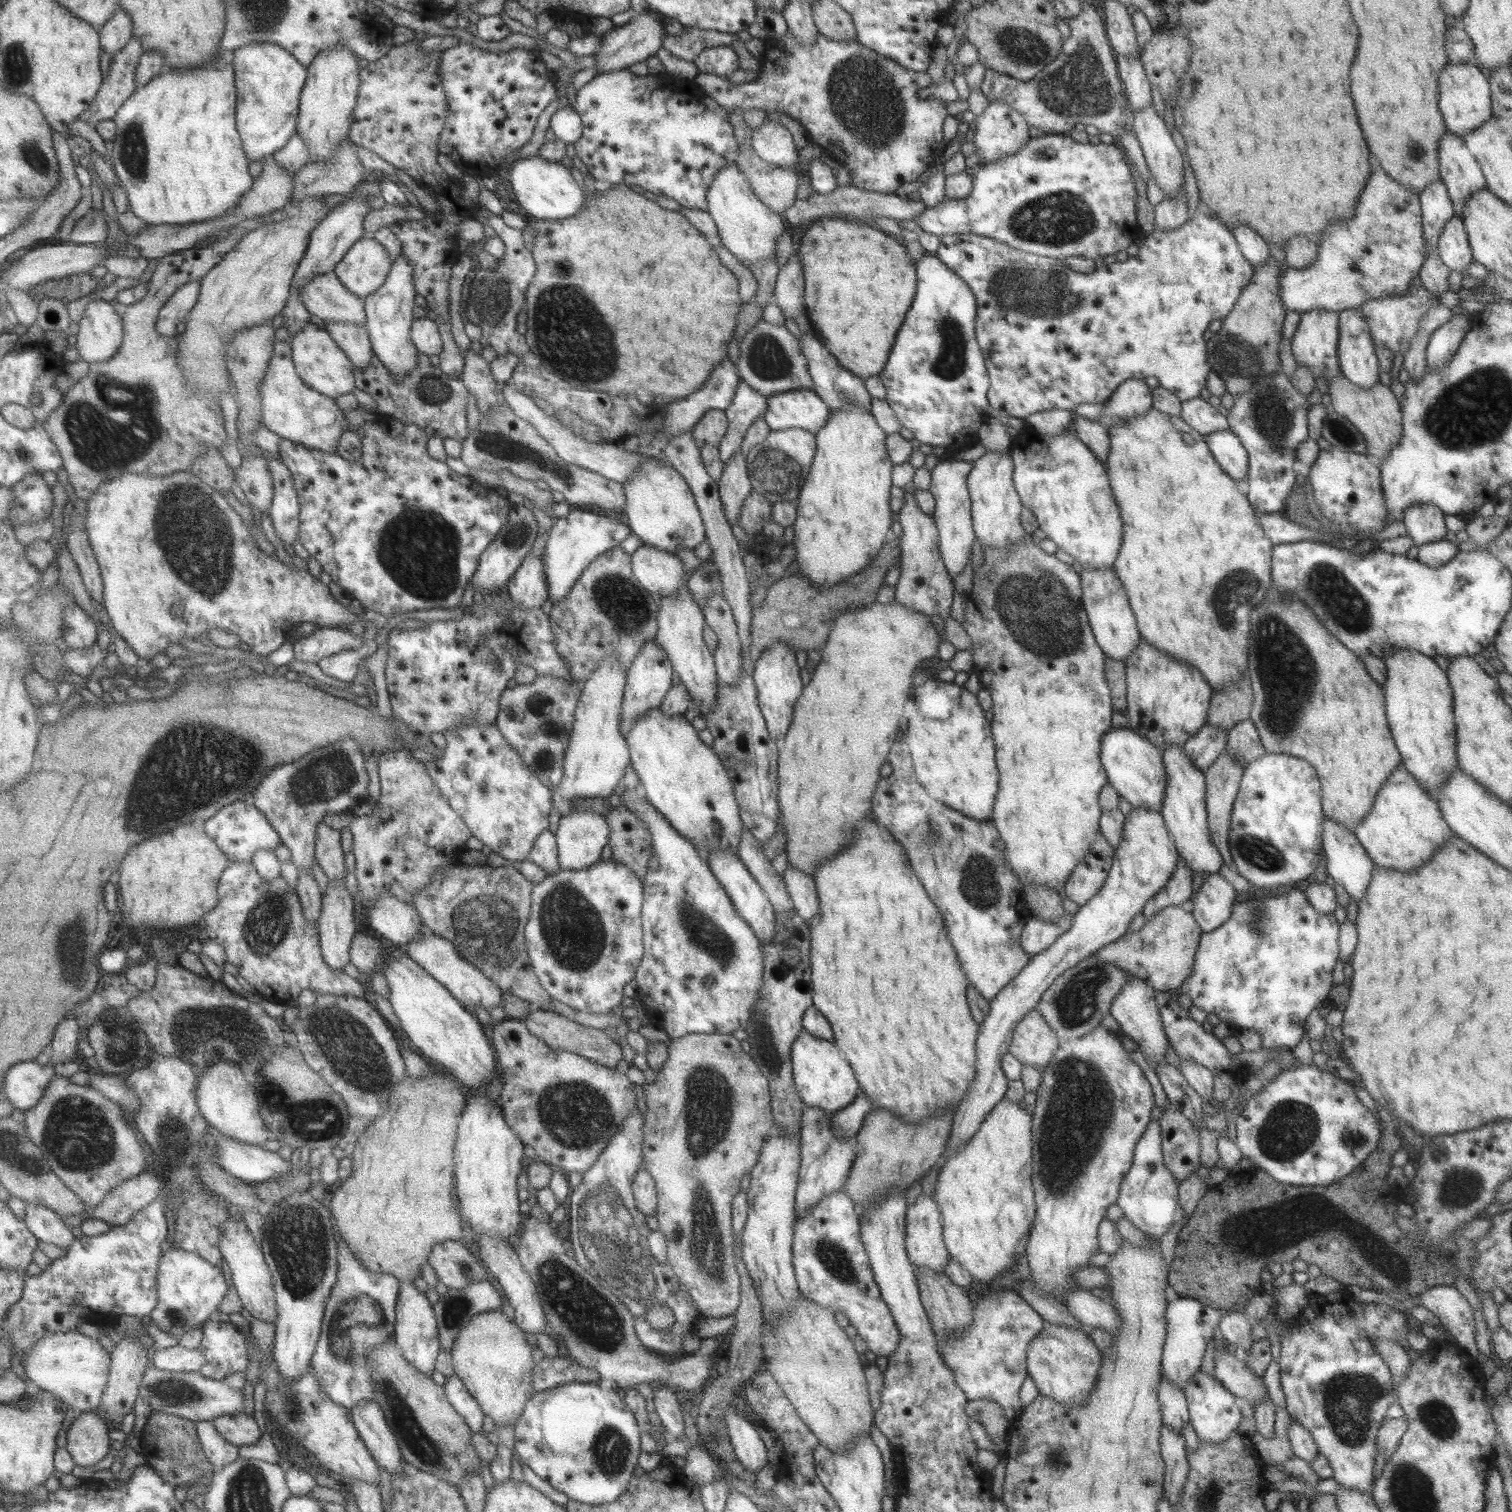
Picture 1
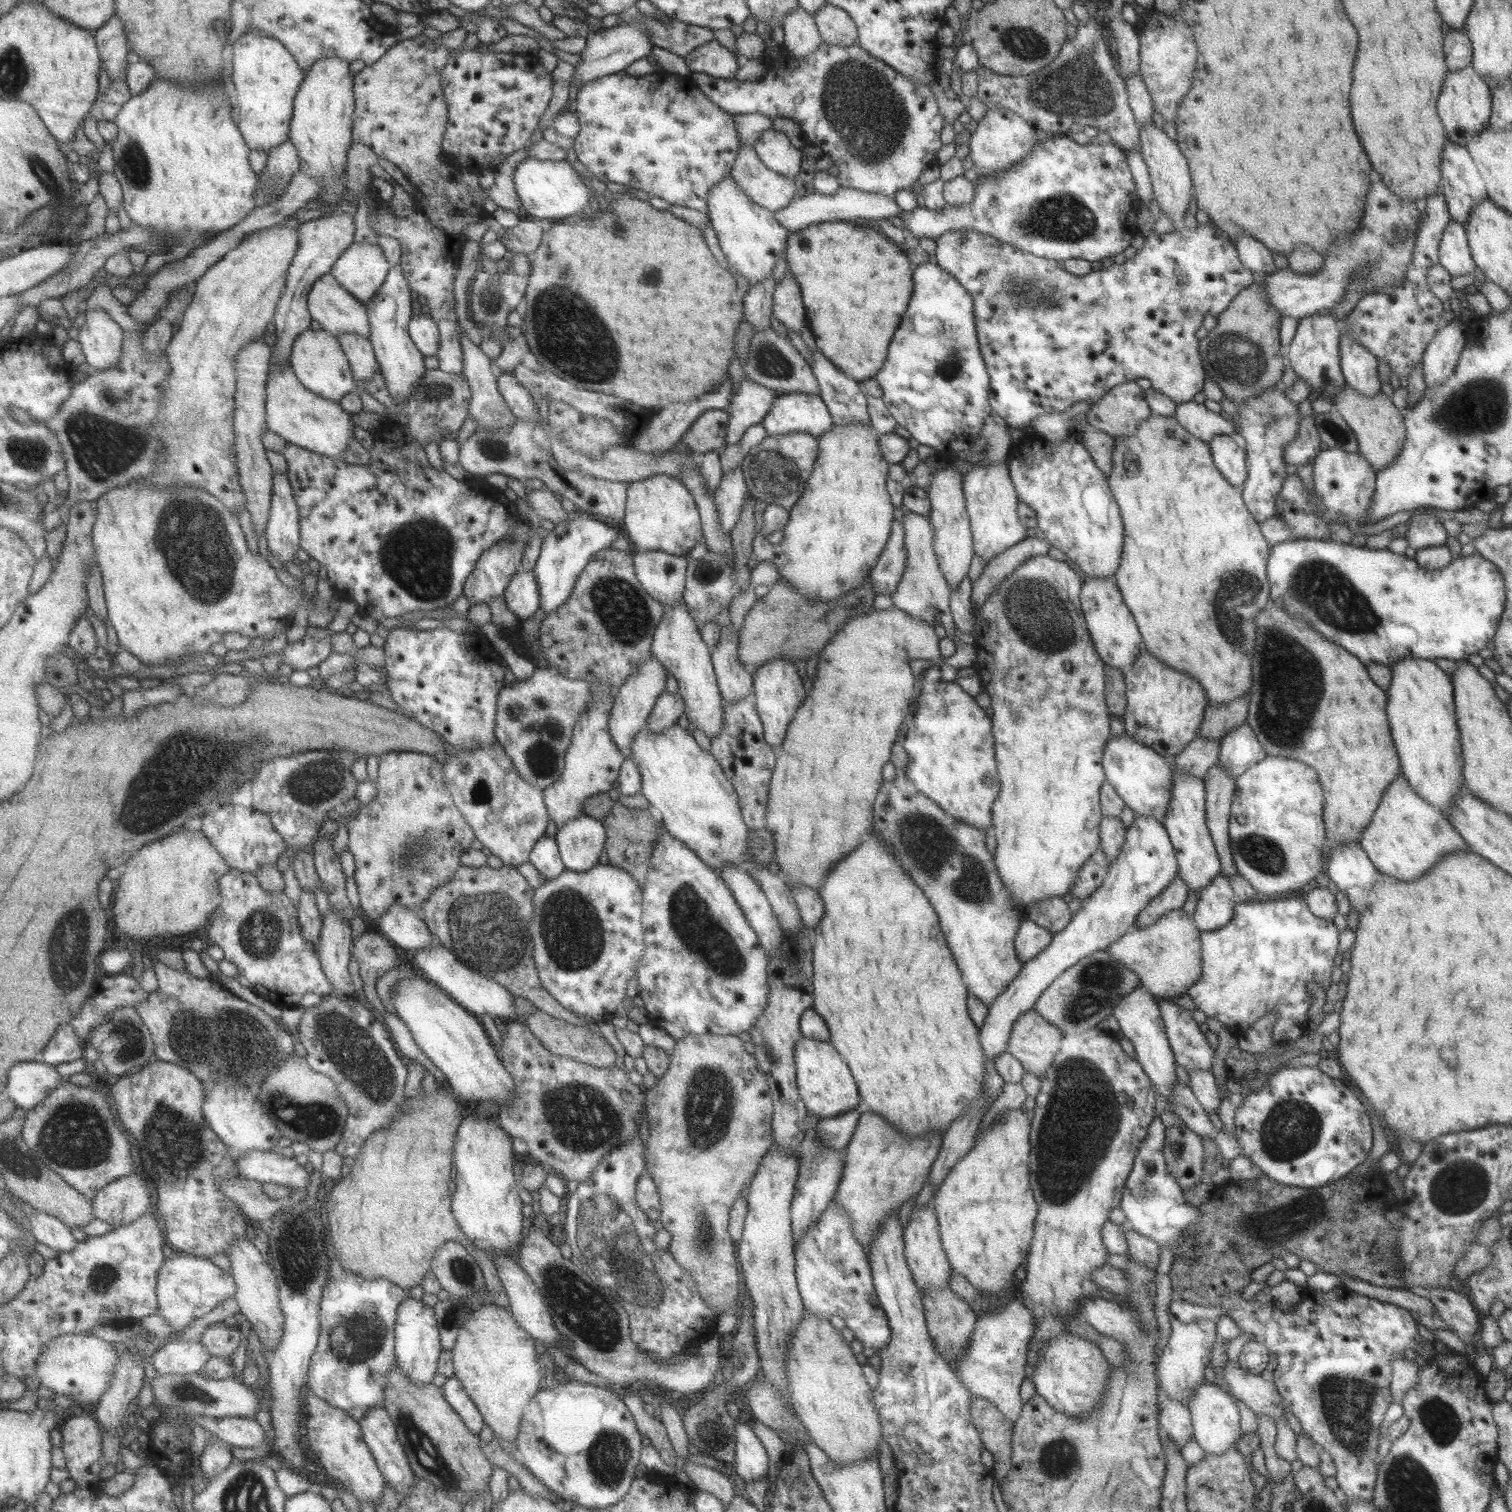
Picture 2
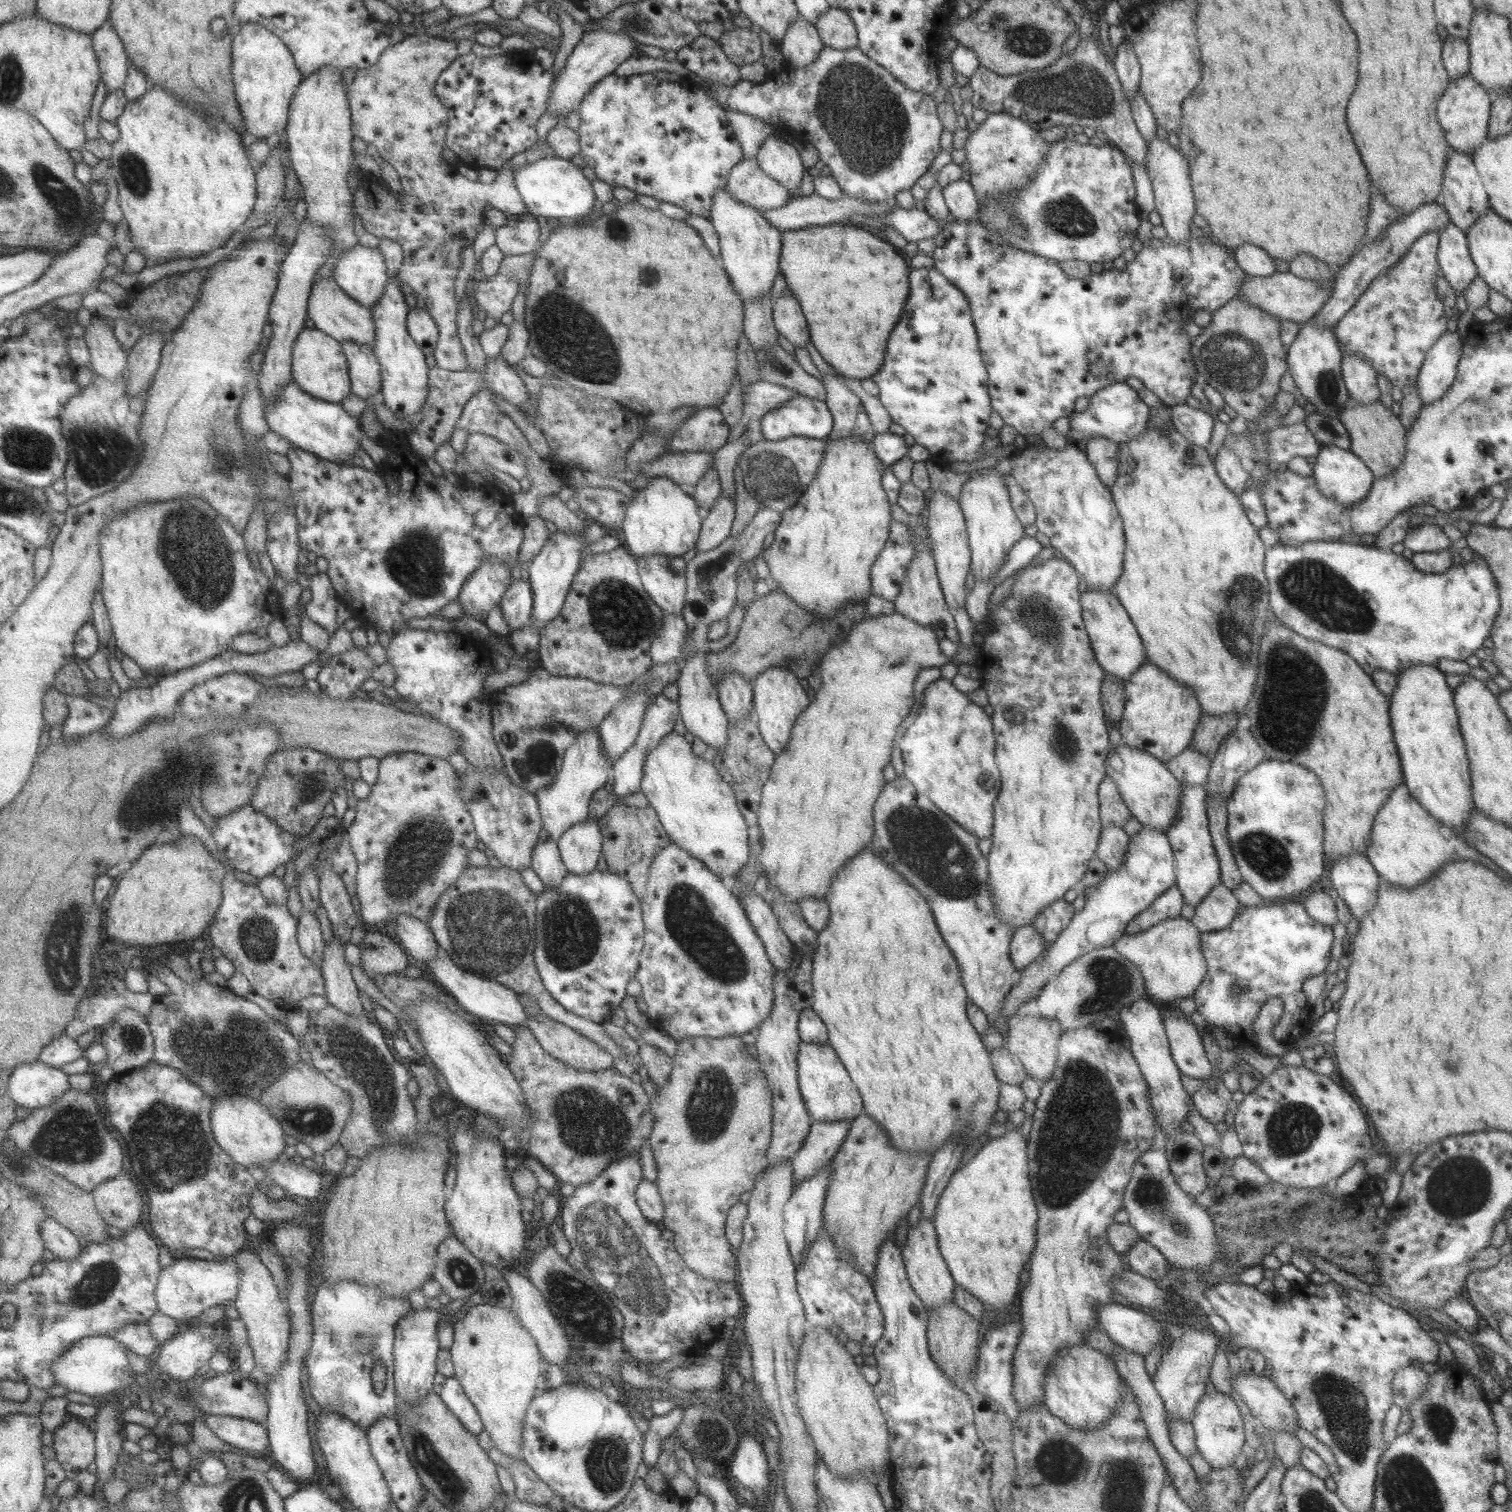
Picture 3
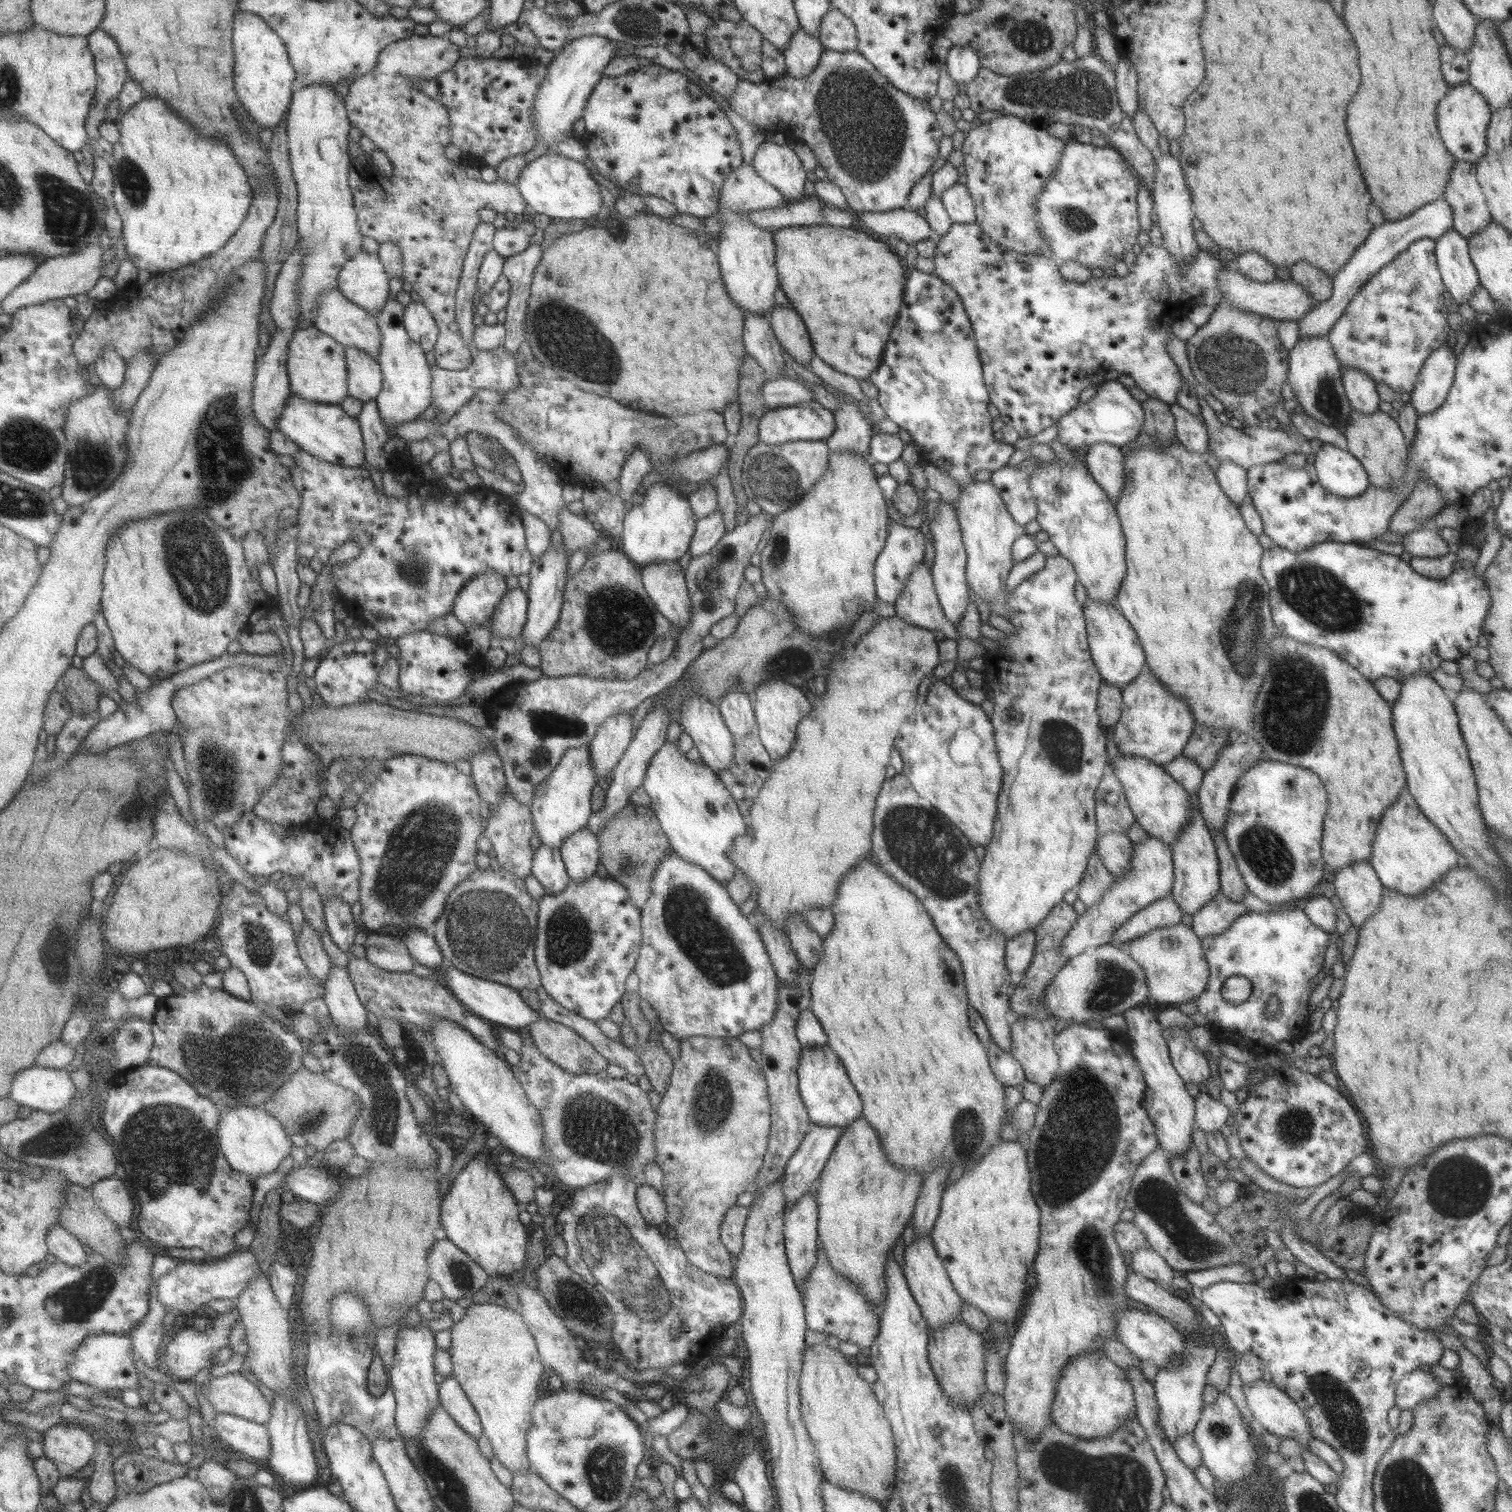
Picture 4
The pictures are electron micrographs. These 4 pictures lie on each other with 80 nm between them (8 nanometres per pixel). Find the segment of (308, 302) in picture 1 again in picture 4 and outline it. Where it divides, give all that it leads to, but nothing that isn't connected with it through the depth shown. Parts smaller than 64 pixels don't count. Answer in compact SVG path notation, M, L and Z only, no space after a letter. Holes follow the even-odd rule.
M340 287L328 290L320 298L320 308L318 308L315 326L324 333L332 336L337 342L346 347L355 347L366 352L371 358L376 359L382 348L382 334L378 326L376 315L369 314L366 310L359 308L357 303L351 302Z

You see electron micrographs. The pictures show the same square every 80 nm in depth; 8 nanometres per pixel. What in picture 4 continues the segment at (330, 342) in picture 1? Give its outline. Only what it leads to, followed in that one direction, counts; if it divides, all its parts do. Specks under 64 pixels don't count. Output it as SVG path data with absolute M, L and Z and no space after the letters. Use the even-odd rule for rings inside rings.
M312 326L297 329L290 344L288 372L294 394L311 402L340 405L349 395L349 372L346 346Z

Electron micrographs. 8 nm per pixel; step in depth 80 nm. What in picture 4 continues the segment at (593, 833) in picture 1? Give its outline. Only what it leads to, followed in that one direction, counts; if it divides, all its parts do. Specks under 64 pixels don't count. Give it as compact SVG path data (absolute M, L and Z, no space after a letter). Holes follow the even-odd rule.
M586 827L564 839L558 848L567 876L573 882L581 882L595 874L599 863L596 835Z

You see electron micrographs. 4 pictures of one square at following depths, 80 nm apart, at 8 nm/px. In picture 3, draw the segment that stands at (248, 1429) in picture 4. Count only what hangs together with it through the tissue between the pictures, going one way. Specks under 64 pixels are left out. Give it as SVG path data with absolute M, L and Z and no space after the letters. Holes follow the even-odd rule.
M205 1414L205 1425L221 1440L226 1447L234 1447L254 1457L268 1458L270 1436L265 1423L252 1419L229 1415Z

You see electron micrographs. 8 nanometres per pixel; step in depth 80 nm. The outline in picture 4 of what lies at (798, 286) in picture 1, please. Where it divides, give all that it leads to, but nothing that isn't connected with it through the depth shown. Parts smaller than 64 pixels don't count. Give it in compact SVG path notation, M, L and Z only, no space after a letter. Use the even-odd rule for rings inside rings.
M789 306L775 307L769 314L769 324L773 329L774 337L791 358L803 367L809 365L812 357L812 346L808 330L803 326L801 318Z

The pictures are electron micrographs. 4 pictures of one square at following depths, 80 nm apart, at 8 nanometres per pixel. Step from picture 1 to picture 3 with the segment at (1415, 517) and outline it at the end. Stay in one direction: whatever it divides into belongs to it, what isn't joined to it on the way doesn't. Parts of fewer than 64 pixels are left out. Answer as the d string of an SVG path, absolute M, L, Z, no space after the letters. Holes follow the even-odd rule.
M1419 524L1410 528L1403 537L1402 543L1412 553L1437 552L1448 549L1451 541L1441 531L1440 524Z

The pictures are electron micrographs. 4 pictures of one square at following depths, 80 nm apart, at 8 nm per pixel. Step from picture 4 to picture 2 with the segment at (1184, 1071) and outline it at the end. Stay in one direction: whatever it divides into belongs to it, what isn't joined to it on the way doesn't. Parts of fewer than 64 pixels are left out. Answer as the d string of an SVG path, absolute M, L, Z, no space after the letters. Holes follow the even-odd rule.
M1159 999L1158 1007L1174 1062L1188 1074L1210 1071L1214 1049L1199 1031L1199 1025L1191 1017L1192 1012L1179 1007L1173 999Z

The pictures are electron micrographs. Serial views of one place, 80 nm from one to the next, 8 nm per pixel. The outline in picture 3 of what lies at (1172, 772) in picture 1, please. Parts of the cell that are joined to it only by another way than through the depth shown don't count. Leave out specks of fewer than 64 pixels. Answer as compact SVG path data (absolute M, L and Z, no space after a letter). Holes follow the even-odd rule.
M1204 785L1182 786L1178 817L1165 832L1175 860L1176 883L1174 885L1181 893L1183 902L1193 908L1216 884L1220 883L1218 860L1208 831L1206 798Z

